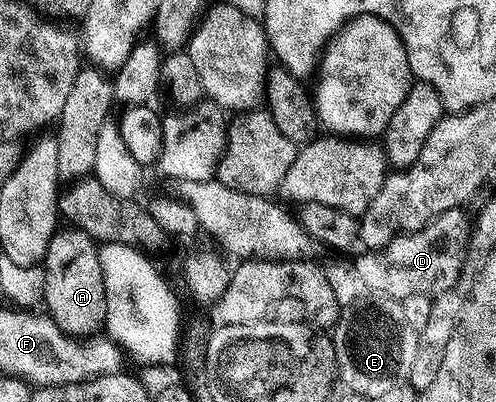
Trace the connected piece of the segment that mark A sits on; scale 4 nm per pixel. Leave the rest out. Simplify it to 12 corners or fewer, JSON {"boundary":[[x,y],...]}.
{"boundary":[[56,231],[43,256],[42,303],[62,332],[107,323],[96,241]]}

